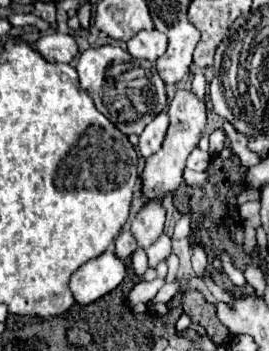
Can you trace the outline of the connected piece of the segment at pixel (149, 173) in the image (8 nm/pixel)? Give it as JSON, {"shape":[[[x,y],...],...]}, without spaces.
{"shape":[[[177,91],[171,105],[169,105],[169,129],[167,129],[167,137],[161,145],[161,149],[157,153],[153,153],[151,157],[147,157],[145,161],[145,169],[141,173],[141,181],[143,181],[143,197],[145,199],[163,199],[167,193],[175,193],[177,187],[183,183],[183,169],[185,169],[185,159],[187,155],[197,147],[207,117],[205,117],[205,103],[199,101],[191,91]]]}

